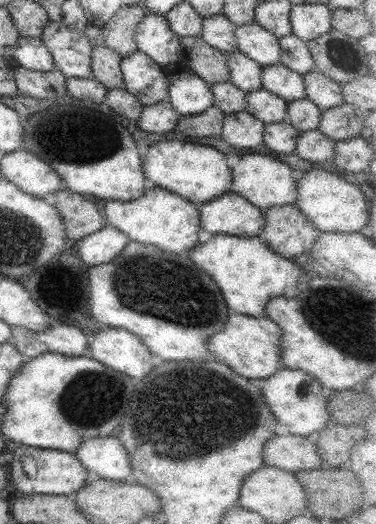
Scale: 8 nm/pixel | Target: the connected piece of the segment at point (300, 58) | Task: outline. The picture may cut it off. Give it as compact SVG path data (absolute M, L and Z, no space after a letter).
M287 35L278 39L279 63L299 75L314 70L314 62L306 43L296 36Z

